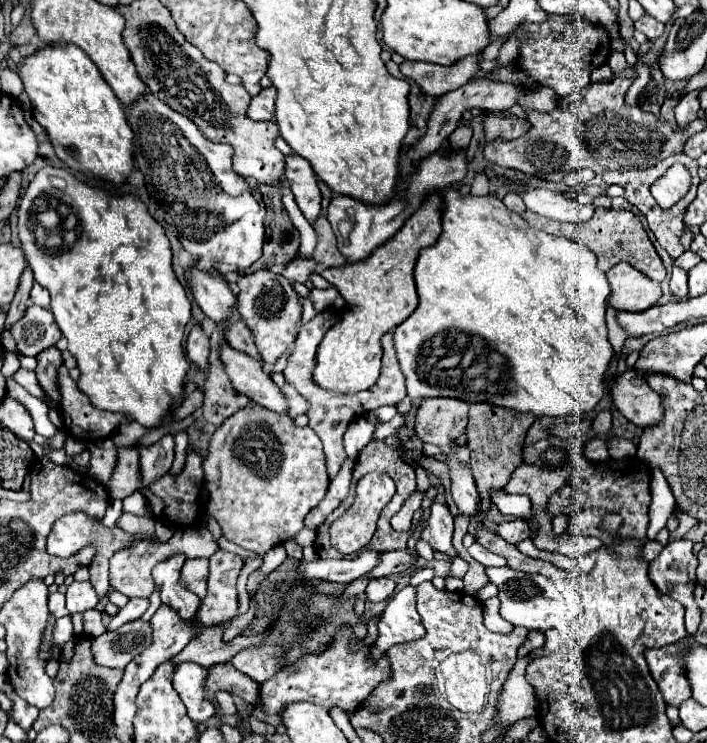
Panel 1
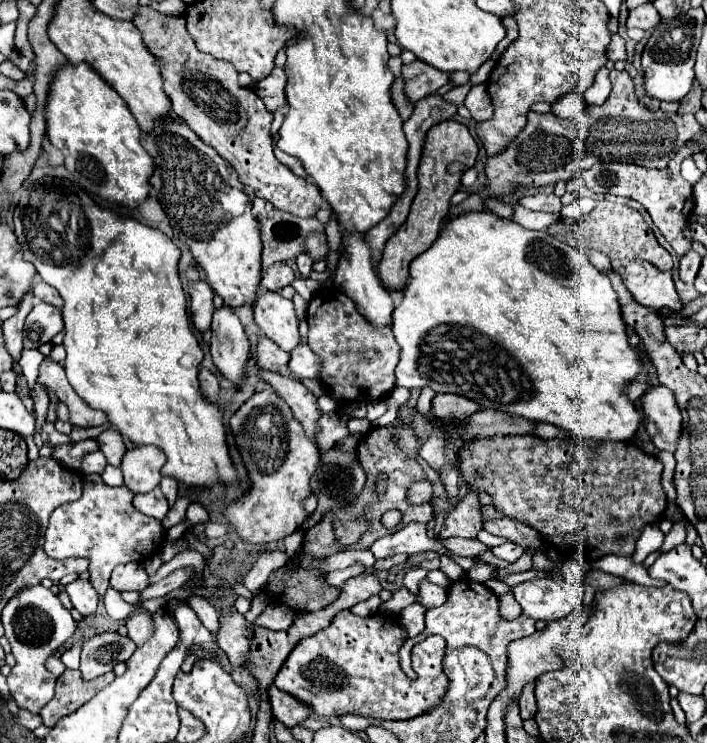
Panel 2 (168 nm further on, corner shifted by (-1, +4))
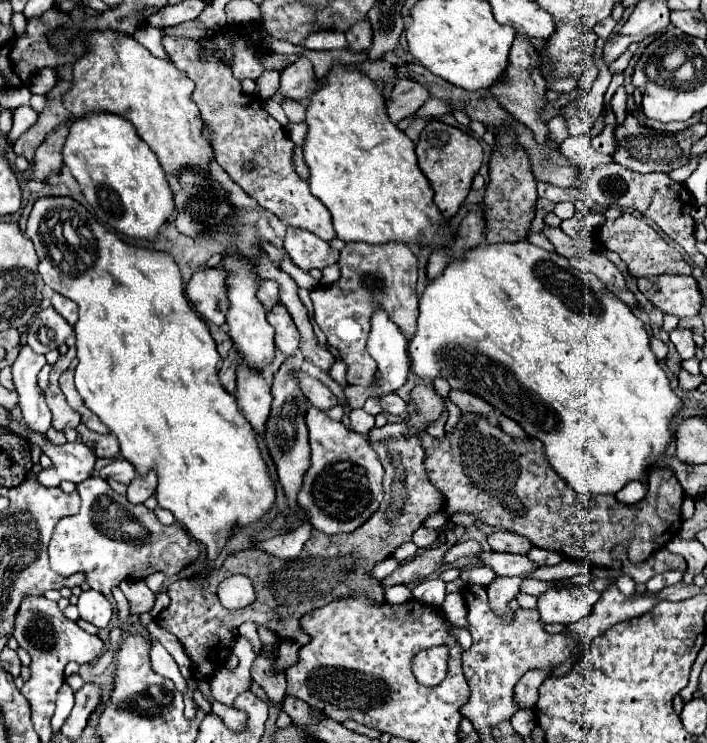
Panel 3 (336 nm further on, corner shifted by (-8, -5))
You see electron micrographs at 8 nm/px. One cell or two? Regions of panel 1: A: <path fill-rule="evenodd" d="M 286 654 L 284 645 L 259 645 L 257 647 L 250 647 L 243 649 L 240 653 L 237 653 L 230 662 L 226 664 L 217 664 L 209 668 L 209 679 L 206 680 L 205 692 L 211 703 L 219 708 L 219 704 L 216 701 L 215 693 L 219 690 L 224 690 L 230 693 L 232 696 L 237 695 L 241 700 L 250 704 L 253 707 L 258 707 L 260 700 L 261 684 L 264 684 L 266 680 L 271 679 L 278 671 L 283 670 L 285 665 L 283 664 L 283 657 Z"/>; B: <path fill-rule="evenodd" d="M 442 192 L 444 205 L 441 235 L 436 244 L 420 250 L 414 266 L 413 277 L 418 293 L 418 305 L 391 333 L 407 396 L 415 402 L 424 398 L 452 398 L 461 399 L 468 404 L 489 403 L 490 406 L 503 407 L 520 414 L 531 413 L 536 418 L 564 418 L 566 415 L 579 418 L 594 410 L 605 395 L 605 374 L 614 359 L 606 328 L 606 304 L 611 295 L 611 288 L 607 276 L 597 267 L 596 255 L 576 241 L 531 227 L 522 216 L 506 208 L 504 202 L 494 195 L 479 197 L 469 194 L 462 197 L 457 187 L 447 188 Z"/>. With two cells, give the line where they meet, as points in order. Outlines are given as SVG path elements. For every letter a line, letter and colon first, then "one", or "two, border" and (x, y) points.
A: two, border (229, 662), (245, 674), (260, 684)
B: one

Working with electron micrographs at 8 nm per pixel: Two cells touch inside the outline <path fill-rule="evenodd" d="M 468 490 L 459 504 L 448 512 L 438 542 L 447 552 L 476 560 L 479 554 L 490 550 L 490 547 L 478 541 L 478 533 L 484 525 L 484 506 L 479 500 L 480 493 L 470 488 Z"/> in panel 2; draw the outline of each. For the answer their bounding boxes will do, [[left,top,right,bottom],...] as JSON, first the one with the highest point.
[[439,489,484,540],[438,537,490,560]]

